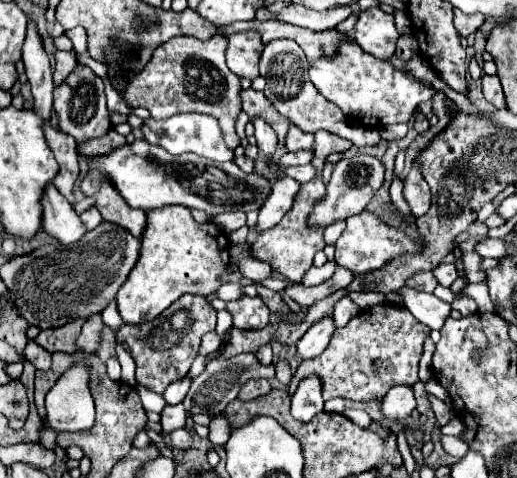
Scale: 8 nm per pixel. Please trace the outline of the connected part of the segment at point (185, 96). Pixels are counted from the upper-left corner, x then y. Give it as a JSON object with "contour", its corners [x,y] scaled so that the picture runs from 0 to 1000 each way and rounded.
{"contour":[[[414,73],[398,86],[379,77],[333,77],[309,94],[286,136],[248,174],[244,215],[255,224],[279,224],[294,249],[325,249],[344,236],[402,236],[414,241],[433,274],[433,295],[445,312],[464,303],[456,282],[456,249],[468,236],[464,220],[464,161],[456,161],[433,119],[441,86],[433,73]]]}

